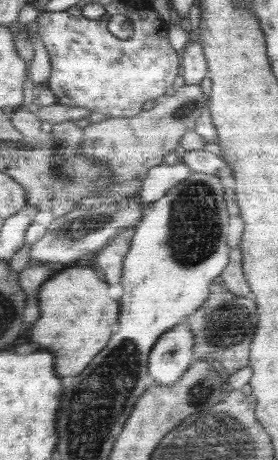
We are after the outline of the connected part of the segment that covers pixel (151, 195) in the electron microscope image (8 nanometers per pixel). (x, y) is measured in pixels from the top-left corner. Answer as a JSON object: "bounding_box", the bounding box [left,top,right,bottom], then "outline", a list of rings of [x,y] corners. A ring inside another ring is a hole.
{"bounding_box":[138,158,191,206],"outline":[[[182,158],[180,162],[174,165],[161,164],[159,167],[153,167],[147,173],[143,180],[143,186],[138,193],[145,206],[152,205],[155,201],[161,200],[161,197],[172,189],[177,183],[184,181],[191,175],[191,170],[184,164]]]}

